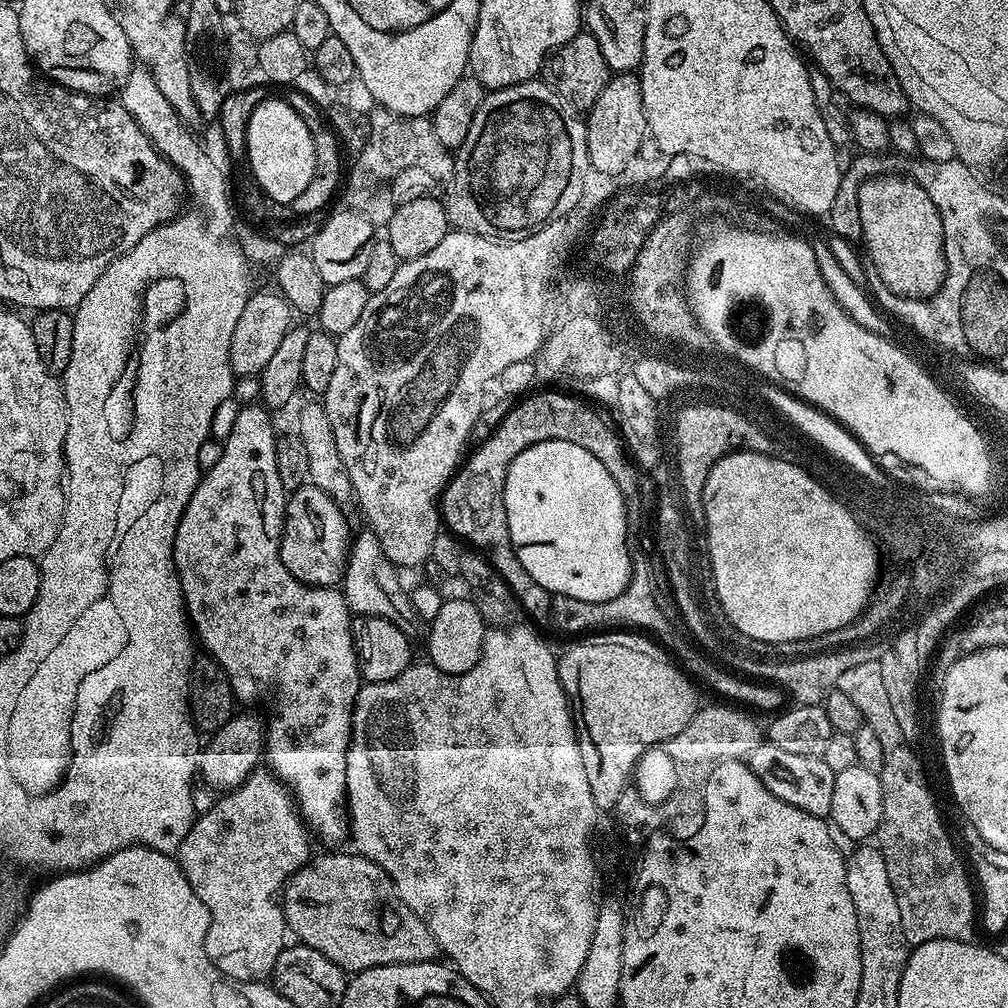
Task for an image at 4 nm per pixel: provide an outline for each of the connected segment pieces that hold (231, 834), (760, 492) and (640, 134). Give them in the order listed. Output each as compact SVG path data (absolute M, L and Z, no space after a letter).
M254 771L239 786L217 796L220 797L213 802L212 808L205 812L203 809L190 826L190 834L182 838L178 849L180 869L208 911L204 949L210 962L233 982L260 982L271 973L278 954L286 947L282 907L284 885L297 870L309 863L314 840L287 784L271 771Z
M732 452L728 456L723 456L710 470L704 487L704 509L706 510L704 521L708 527L708 553L712 563L712 577L716 587L716 597L720 599L721 612L742 634L748 634L754 639L761 639L762 642L808 640L812 636L821 636L827 632L845 628L847 624L858 620L873 599L872 587L876 584L878 571L874 568L872 547L868 545L869 533L865 531L853 513L847 507L844 509L831 495L834 496L808 471L798 465L779 460L778 457L767 456L764 453Z
M636 72L615 73L606 82L602 94L594 102L594 106L587 109L586 123L588 133L586 142L588 143L588 162L593 173L601 172L604 176L619 177L620 172L624 171L630 158L640 154L640 147L645 137L649 135L648 123L646 122L646 110L642 106L642 86L640 77Z

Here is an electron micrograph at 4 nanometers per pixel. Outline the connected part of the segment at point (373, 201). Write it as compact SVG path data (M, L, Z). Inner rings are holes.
M376 106L366 116L368 121L368 137L352 164L352 173L347 173L346 183L342 188L342 196L348 199L347 207L351 211L362 214L374 226L386 226L390 218L394 218L394 210L402 206L413 196L445 195L446 189L452 182L454 167L453 153L442 142L438 142L438 134L434 134L434 126L428 116L403 116L391 112L389 108Z

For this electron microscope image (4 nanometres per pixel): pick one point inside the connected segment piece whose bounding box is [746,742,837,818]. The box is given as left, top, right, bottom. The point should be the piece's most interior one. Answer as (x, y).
(805, 781)

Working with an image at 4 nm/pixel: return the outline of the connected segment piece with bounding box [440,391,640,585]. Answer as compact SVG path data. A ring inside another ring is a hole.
M539 392L525 395L519 402L513 403L516 405L501 418L500 425L473 452L471 449L467 453L440 498L440 514L447 531L449 528L454 535L469 540L473 544L469 545L487 560L491 571L497 577L500 575L505 585L521 583L520 571L524 568L512 549L504 501L508 467L514 458L518 458L518 454L522 454L522 450L547 440L574 442L590 450L590 454L594 454L594 458L610 470L610 478L618 482L625 504L640 506L636 480L633 479L633 472L628 472L630 456L617 429L609 421L608 425L590 405L564 392Z

